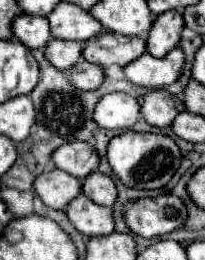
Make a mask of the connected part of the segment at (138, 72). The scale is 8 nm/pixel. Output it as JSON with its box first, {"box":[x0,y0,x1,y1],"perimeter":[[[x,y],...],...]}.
{"box":[124,47,184,89],"perimeter":[[[174,47],[162,59],[156,59],[148,53],[140,55],[136,61],[124,67],[124,75],[134,85],[162,89],[180,77],[182,65],[184,65],[184,53],[180,47]]]}

